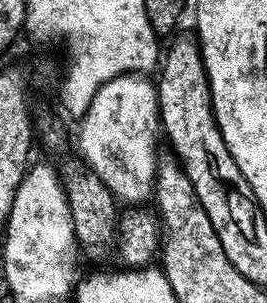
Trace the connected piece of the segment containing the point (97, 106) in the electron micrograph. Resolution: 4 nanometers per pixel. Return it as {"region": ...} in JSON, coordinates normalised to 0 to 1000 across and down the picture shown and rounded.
{"region":[[[468,241],[401,271],[341,327],[315,386],[300,389],[288,426],[288,492],[300,528],[386,591],[386,604],[423,637],[442,667],[483,683],[513,683],[573,647],[573,611],[588,601],[588,462],[607,462],[603,356],[588,337],[588,284],[554,251],[521,241]]]}

